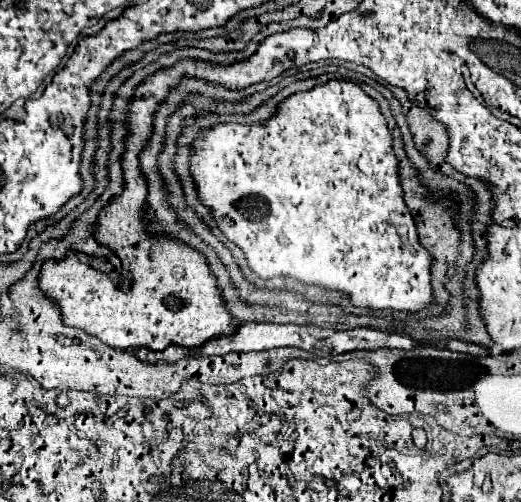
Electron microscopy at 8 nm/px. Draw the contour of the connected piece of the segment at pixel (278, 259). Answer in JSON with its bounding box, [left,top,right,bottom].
[191,80,433,310]

